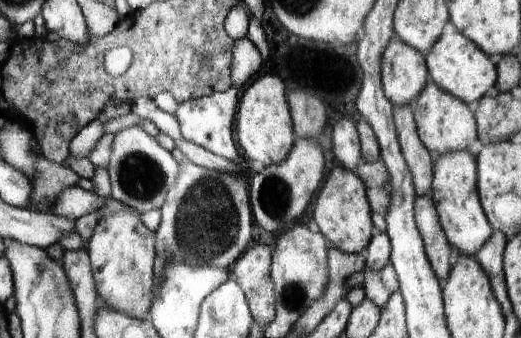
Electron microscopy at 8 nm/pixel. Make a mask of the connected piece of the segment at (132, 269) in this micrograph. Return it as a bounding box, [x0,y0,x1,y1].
[86,211,155,321]

